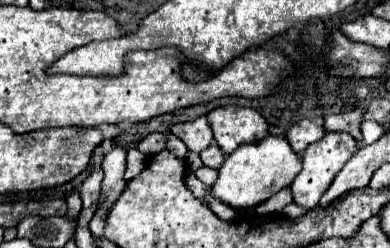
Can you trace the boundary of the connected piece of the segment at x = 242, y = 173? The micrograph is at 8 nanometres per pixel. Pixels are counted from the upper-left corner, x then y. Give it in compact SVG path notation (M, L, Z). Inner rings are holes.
M267 136L257 144L239 146L233 154L229 154L219 168L219 178L211 186L213 198L231 206L233 210L253 208L265 200L269 200L279 190L287 188L293 178L301 172L301 158L291 152L291 146L283 136Z

